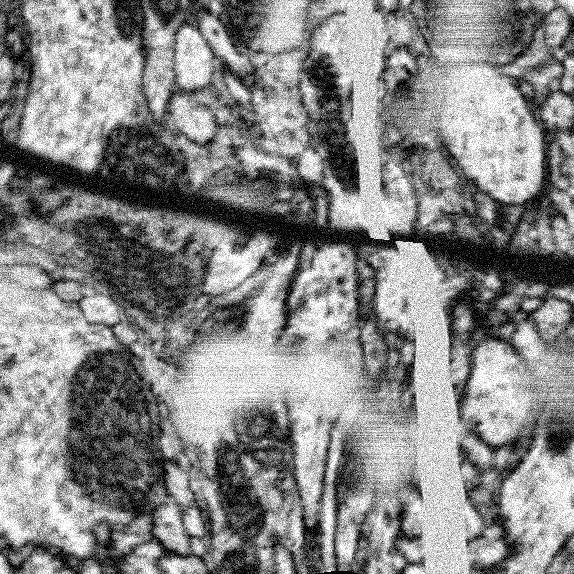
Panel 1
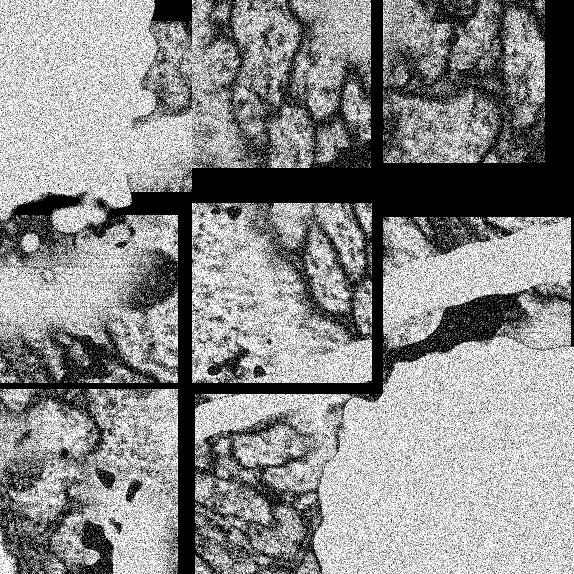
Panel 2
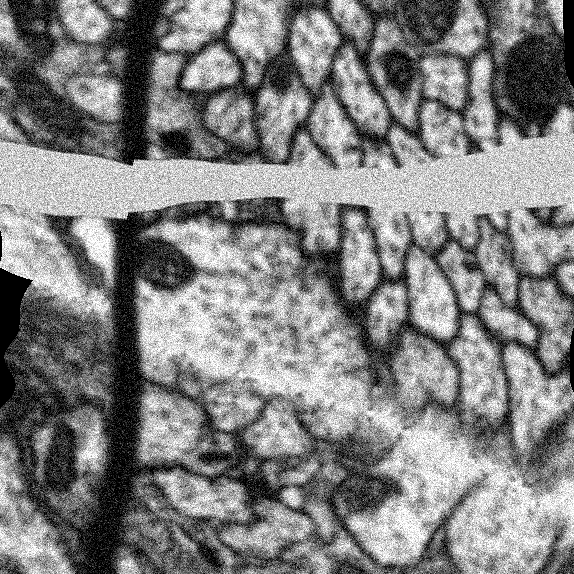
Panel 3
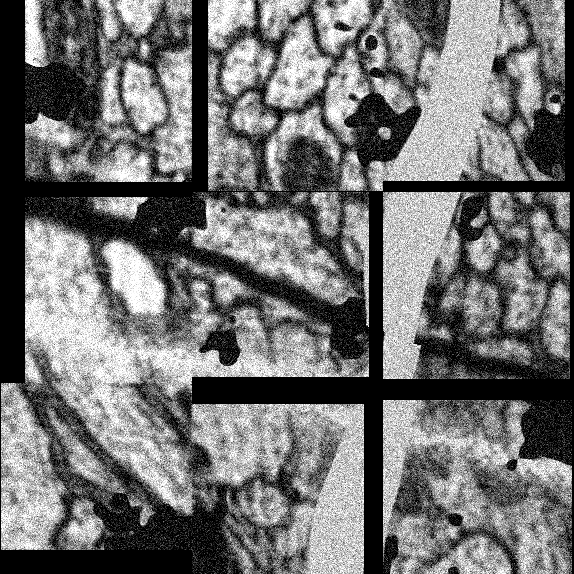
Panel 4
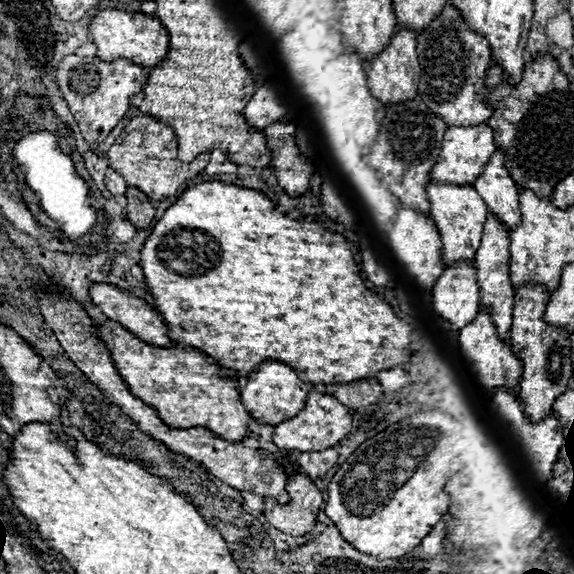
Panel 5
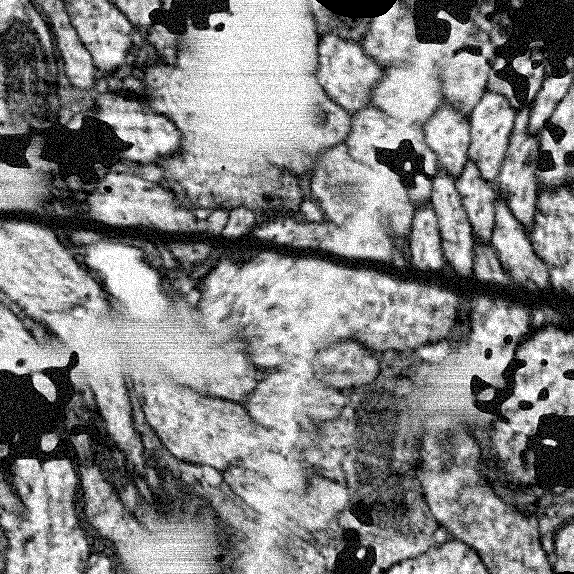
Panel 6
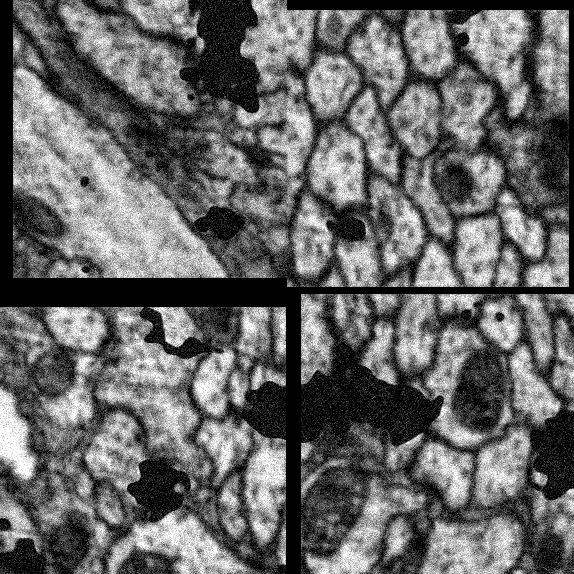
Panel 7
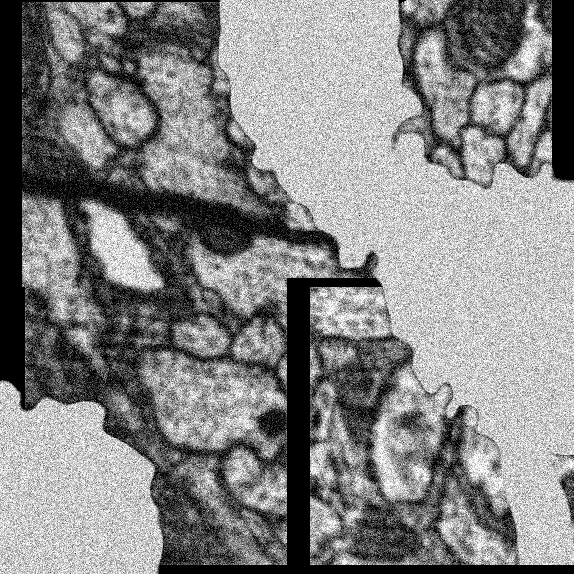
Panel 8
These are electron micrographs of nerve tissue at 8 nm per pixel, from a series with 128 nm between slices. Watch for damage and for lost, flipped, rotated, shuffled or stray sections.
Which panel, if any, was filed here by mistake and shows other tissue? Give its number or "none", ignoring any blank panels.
1

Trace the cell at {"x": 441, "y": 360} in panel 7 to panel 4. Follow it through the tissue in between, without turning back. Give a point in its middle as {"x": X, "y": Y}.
{"x": 483, "y": 246}

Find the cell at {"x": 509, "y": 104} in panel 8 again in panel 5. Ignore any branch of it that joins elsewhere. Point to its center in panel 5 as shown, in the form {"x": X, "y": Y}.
{"x": 467, "y": 148}

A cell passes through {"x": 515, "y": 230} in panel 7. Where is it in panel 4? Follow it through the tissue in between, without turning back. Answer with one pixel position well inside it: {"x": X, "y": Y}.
{"x": 524, "y": 73}

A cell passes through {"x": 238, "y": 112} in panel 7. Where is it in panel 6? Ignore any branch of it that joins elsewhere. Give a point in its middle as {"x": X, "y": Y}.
{"x": 229, "y": 377}

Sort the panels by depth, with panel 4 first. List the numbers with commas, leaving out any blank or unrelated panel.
4, 6, 8, 3, 5, 2, 7

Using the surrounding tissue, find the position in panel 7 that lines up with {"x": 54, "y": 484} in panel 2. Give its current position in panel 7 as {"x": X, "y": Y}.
{"x": 87, "y": 390}

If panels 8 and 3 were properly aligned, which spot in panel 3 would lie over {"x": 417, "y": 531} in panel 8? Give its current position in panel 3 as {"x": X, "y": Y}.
{"x": 412, "y": 573}

